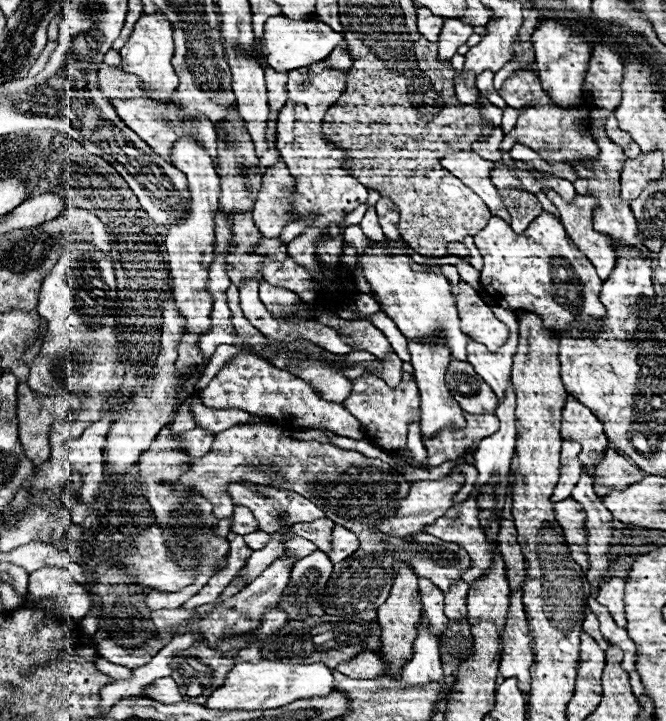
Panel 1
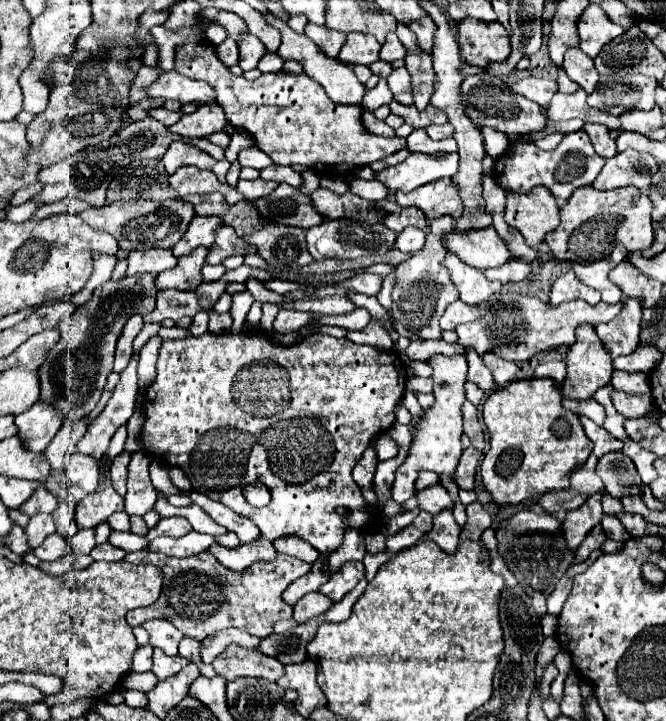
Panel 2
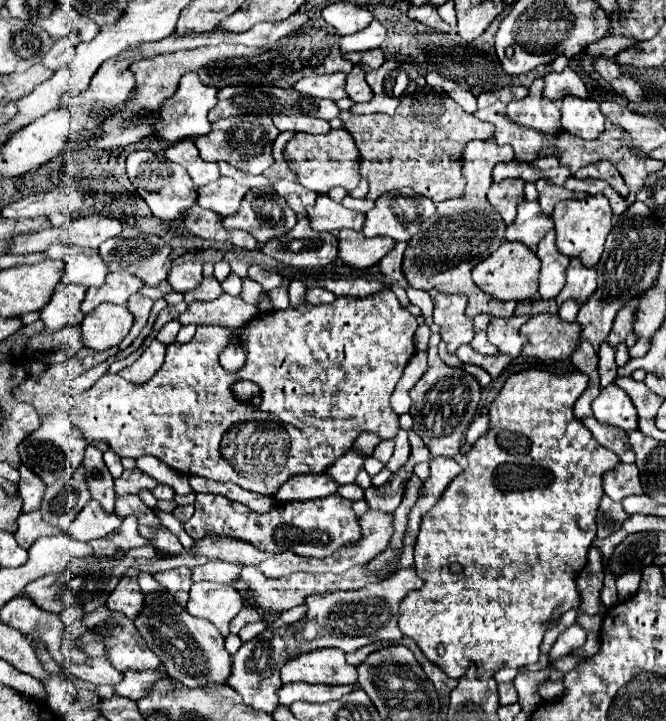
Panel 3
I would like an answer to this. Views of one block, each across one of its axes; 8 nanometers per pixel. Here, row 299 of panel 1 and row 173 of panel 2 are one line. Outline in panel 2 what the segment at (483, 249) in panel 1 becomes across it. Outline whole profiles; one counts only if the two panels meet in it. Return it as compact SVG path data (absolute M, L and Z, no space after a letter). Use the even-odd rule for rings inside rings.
M582 130L566 134L564 140L560 142L560 146L552 152L540 150L532 138L518 136L518 138L510 140L506 154L496 160L492 174L494 174L494 180L498 182L498 186L504 188L506 192L530 194L536 186L544 186L554 194L554 198L560 204L564 204L576 188L590 186L596 180L596 176L604 168L604 162L606 160L594 152L588 134Z

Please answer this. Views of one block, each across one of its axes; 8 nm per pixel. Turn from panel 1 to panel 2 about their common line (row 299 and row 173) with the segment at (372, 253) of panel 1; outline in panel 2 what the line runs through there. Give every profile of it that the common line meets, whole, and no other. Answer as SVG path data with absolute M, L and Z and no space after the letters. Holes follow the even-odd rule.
M410 154L404 162L380 170L374 178L380 180L392 194L398 190L410 192L418 186L430 184L440 178L450 178L458 172L458 154L446 154L444 158L434 158L428 154Z

